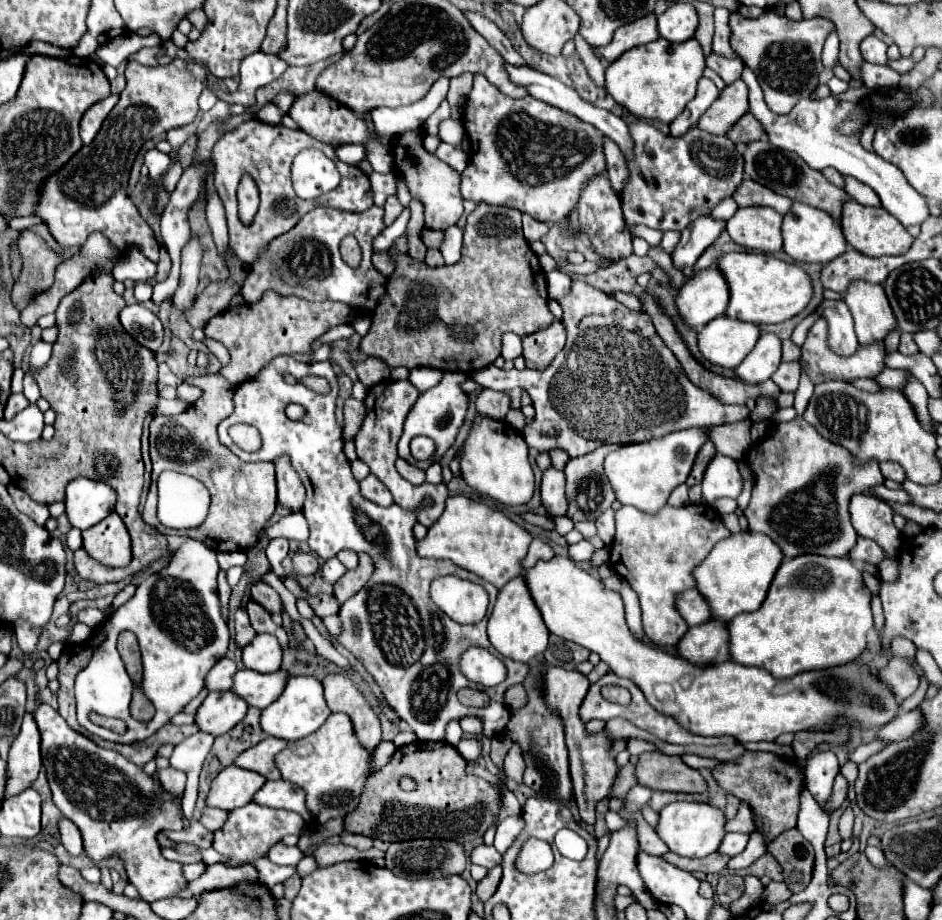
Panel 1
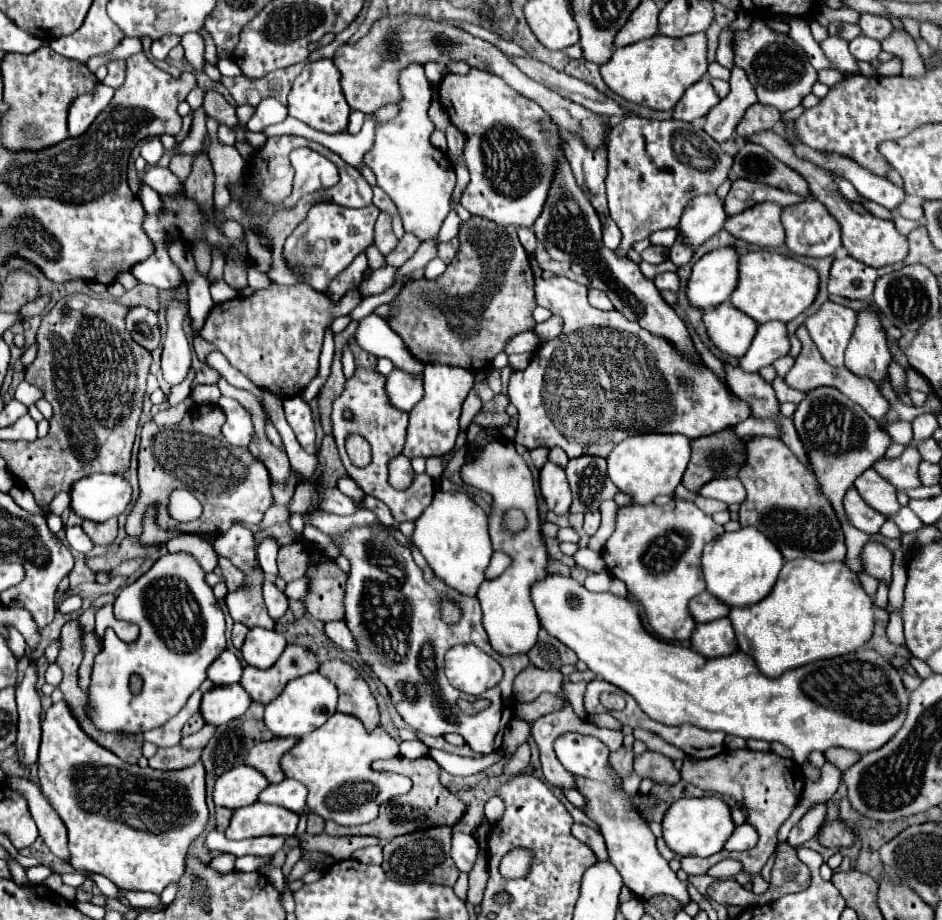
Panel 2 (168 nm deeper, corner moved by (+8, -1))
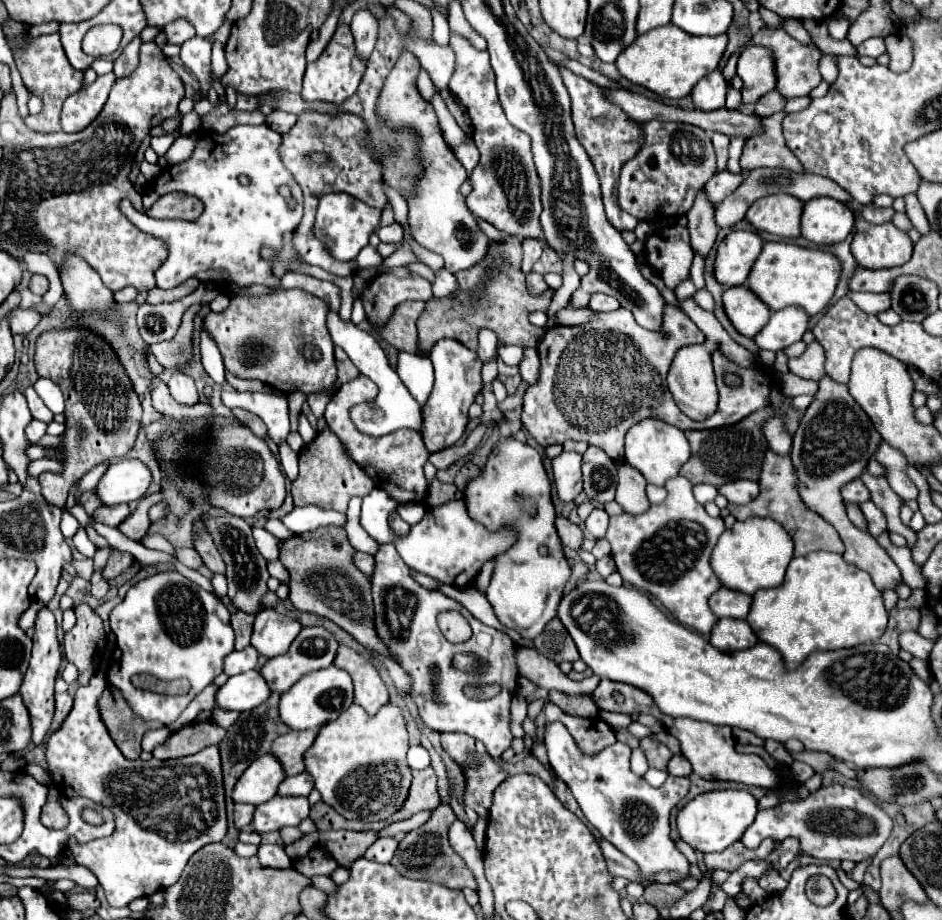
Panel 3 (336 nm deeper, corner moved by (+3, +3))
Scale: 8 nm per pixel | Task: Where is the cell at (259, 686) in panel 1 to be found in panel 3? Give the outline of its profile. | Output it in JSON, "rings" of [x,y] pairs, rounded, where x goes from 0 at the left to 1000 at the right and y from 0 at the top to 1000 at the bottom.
{"rings":[[[324,682],[315,690],[315,695],[309,699],[307,708],[303,712],[286,716],[275,727],[275,732],[277,732],[277,736],[281,738],[281,742],[286,745],[288,751],[305,753],[322,734],[349,725],[354,721],[354,716],[356,716],[356,710],[358,710],[358,697],[356,697],[356,692],[349,686],[345,686],[343,682]]]}

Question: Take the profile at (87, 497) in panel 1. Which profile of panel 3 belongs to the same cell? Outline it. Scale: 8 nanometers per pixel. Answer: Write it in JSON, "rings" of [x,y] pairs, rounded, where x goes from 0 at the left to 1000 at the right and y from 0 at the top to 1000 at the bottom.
{"rings":[[[126,499],[116,505],[111,516],[105,521],[101,536],[109,549],[120,551],[139,547],[156,536],[160,525],[158,510],[143,499]]]}

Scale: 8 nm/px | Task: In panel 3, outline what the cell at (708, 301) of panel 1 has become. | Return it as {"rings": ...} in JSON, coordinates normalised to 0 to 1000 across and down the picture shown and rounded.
{"rings":[[[776,251],[763,266],[757,299],[768,312],[785,312],[791,308],[799,284],[808,275],[810,260],[799,251]]]}

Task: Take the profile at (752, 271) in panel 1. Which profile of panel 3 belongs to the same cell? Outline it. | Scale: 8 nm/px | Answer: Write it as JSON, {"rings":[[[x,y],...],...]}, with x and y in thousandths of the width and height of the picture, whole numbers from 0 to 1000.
{"rings":[[[812,264],[808,277],[801,282],[793,301],[793,312],[801,318],[818,338],[831,334],[850,334],[857,342],[865,342],[878,334],[884,323],[893,288],[889,279],[869,271],[855,271],[842,264]]]}

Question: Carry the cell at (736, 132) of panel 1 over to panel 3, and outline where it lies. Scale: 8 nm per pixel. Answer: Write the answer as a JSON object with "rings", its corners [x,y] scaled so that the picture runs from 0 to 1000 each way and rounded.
{"rings":[[[816,99],[814,103],[810,103],[806,108],[806,112],[801,112],[801,125],[808,127],[808,129],[812,129],[812,127],[825,123],[825,121],[831,121],[833,112],[835,112],[835,108],[829,101]]]}

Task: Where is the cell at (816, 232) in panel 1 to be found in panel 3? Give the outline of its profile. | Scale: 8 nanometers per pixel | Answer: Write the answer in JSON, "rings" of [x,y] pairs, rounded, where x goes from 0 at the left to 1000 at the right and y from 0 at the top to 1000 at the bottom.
{"rings":[[[865,214],[852,223],[850,258],[865,266],[884,266],[895,262],[906,249],[906,232],[893,218]]]}

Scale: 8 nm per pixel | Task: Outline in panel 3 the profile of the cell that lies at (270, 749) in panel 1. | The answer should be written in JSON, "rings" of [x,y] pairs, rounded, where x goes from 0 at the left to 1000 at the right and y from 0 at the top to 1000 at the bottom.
{"rings":[[[307,795],[303,799],[296,799],[290,805],[288,812],[288,821],[292,821],[296,825],[296,829],[300,832],[303,842],[315,842],[324,838],[322,832],[322,818],[330,812],[330,808],[334,805],[337,795]]]}

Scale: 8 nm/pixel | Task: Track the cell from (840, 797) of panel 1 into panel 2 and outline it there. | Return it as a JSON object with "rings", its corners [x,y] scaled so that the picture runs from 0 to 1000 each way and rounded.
{"rings":[[[873,873],[873,875],[864,875],[854,888],[851,888],[851,892],[839,903],[839,908],[837,908],[837,916],[841,918],[841,921],[849,921],[849,918],[854,918],[858,912],[862,912],[868,903],[870,903],[870,897],[875,895],[875,890],[877,890],[877,882],[879,882],[879,877]]]}

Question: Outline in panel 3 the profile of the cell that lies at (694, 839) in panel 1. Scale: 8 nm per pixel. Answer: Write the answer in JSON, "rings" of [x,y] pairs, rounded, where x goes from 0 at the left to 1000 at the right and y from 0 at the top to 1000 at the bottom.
{"rings":[[[763,858],[740,864],[731,871],[719,886],[719,903],[727,916],[738,925],[757,927],[768,925],[787,912],[791,901],[799,895],[804,886],[804,868],[789,858]]]}

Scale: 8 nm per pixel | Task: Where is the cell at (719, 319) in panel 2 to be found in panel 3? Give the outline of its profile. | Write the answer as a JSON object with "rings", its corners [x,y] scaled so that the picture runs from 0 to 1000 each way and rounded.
{"rings":[[[791,310],[770,314],[768,334],[778,355],[795,368],[799,368],[818,345],[816,334],[810,332]]]}

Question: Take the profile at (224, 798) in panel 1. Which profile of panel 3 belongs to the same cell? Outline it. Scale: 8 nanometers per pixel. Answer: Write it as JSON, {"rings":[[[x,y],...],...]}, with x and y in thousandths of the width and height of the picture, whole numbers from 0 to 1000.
{"rings":[[[279,821],[277,825],[271,825],[258,842],[252,847],[247,855],[247,871],[249,873],[266,873],[275,875],[286,871],[294,862],[294,853],[303,847],[303,840],[298,838],[298,829],[290,825],[290,821]]]}

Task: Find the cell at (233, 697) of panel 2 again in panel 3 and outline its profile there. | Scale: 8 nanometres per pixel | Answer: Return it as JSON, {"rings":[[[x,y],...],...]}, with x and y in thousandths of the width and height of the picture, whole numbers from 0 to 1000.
{"rings":[[[269,727],[249,736],[243,736],[237,747],[230,751],[230,768],[241,773],[264,773],[286,758],[286,747],[277,734]]]}

